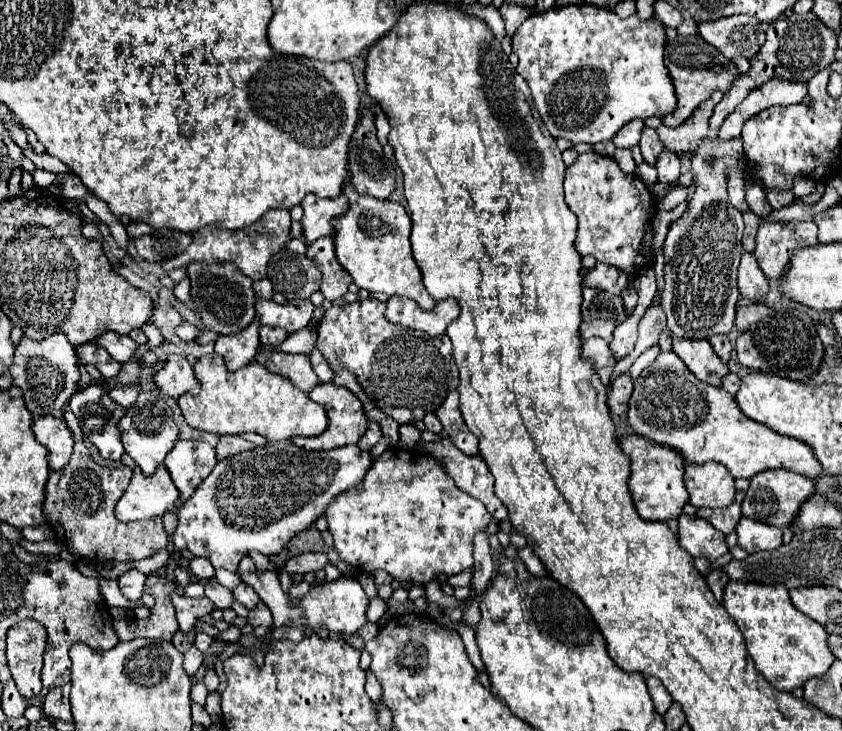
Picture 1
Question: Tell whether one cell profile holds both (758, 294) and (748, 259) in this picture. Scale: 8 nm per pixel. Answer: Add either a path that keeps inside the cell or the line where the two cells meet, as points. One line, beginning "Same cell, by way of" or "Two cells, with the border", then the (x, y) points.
Same cell, by way of (754, 277)

